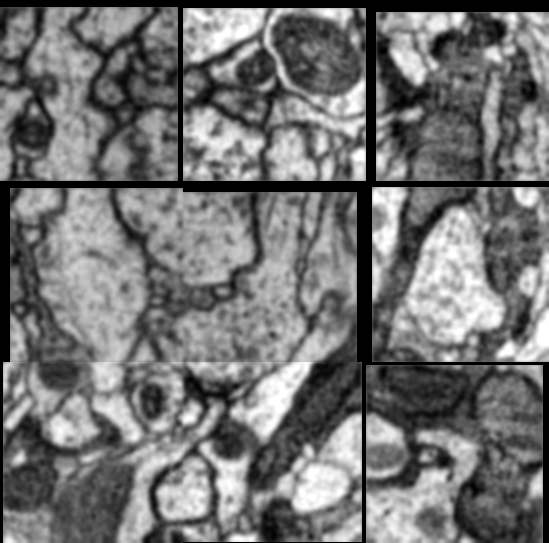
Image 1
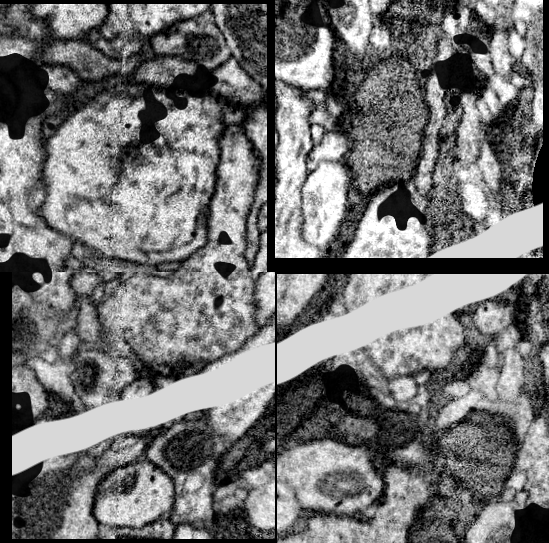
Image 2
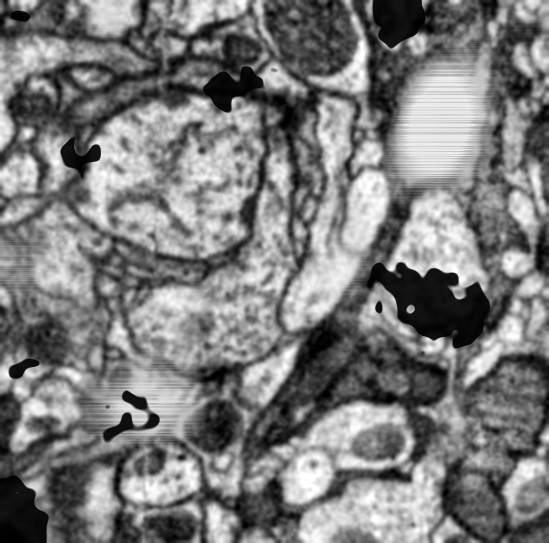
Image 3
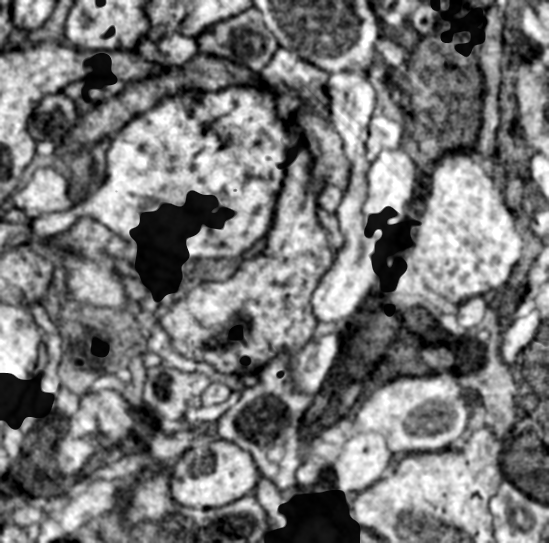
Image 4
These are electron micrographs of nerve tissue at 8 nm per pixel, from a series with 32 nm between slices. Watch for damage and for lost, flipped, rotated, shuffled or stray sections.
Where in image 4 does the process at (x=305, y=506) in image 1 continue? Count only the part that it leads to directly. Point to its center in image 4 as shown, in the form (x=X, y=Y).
(x=365, y=458)

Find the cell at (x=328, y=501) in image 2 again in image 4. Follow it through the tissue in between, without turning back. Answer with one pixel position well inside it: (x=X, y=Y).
(x=417, y=414)

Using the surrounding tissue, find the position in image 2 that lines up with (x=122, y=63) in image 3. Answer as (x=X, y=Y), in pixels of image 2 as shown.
(x=83, y=64)

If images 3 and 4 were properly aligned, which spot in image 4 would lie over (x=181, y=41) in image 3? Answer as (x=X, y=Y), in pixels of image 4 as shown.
(x=189, y=42)

